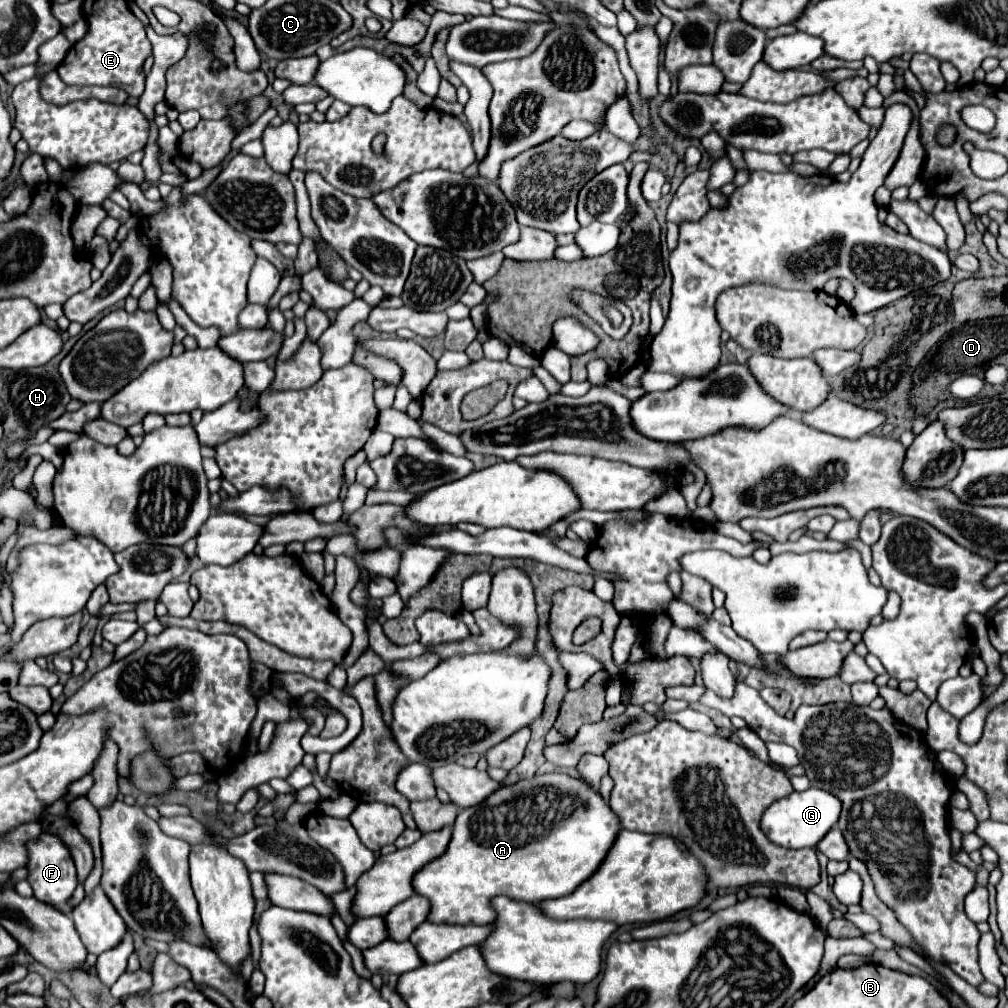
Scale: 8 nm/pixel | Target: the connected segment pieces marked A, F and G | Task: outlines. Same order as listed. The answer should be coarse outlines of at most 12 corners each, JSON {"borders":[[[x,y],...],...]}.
{"borders":[[[535,774],[459,810],[415,876],[435,924],[491,924],[603,864],[619,816]],[[57,836],[29,844],[35,898],[71,914],[73,858]],[[807,788],[765,810],[761,828],[785,848],[817,846],[841,800]]]}

